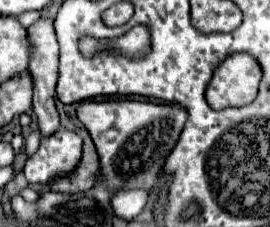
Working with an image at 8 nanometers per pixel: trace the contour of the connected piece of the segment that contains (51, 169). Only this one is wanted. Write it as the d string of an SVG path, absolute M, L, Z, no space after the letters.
M59 130L41 140L39 150L27 160L23 174L31 184L49 184L57 174L69 174L81 156L81 138L75 132Z

